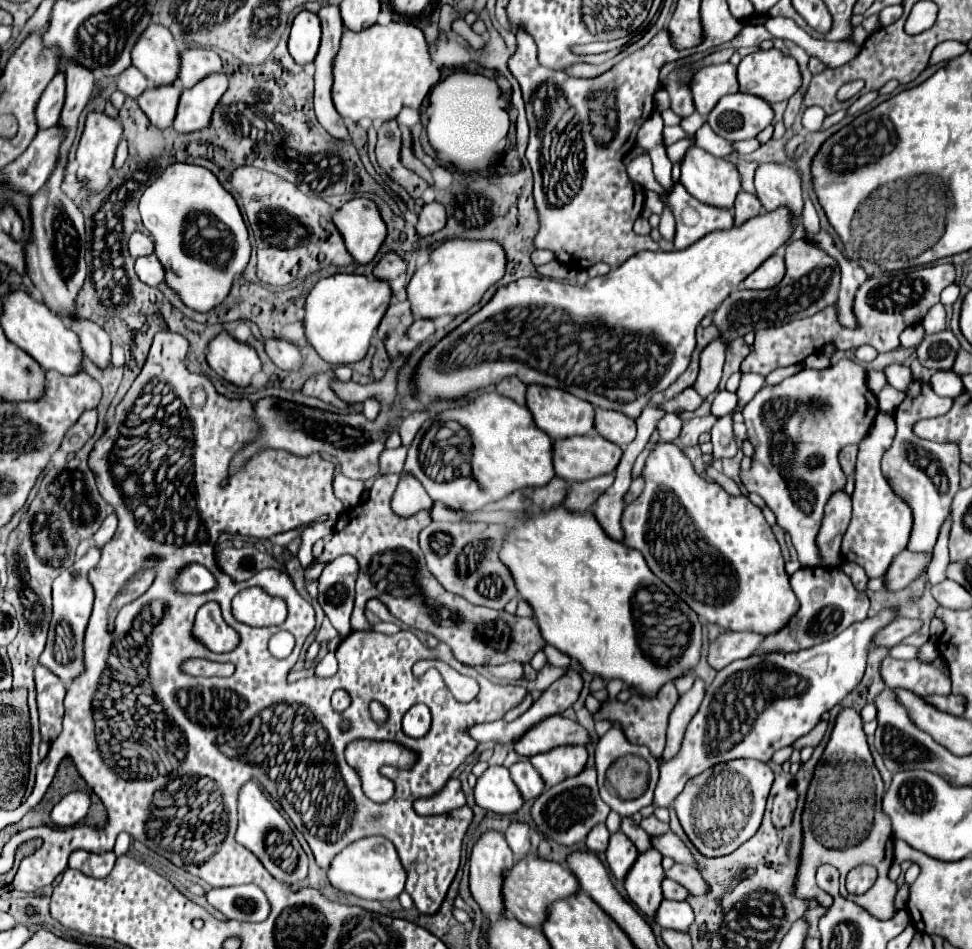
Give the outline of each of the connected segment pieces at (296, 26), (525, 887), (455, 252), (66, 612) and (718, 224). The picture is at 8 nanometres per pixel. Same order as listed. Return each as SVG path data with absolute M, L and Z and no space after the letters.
M300 11L294 17L290 39L288 39L288 49L294 61L298 63L310 63L320 45L320 19L312 11Z
M526 855L516 865L512 865L512 869L504 873L504 885L502 885L506 915L512 915L514 919L518 919L528 927L540 927L546 919L546 907L558 899L566 899L574 895L576 891L578 891L576 877L568 873L566 867L536 855Z
M448 239L432 251L430 261L416 269L408 283L408 301L416 319L460 315L474 307L482 295L506 273L506 253L498 241Z
M92 545L84 557L80 557L76 563L72 563L68 569L64 569L58 575L52 587L54 615L48 631L48 643L40 657L40 665L50 669L54 675L58 675L66 687L80 673L84 673L84 631L94 603L94 589L88 583L88 569L92 569L98 561L100 561L100 549Z
M676 183L674 191L668 195L668 205L676 217L676 249L686 249L704 235L718 229L730 229L734 225L732 211L696 201L680 183Z

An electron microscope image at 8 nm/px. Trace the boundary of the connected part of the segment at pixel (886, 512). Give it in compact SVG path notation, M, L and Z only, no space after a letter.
M878 413L874 417L872 429L868 437L858 443L858 463L854 477L854 493L852 493L852 521L842 541L842 555L846 561L854 561L864 567L868 577L882 577L890 567L892 559L906 549L910 529L912 529L912 511L904 501L890 489L888 481L880 471L880 459L884 451L892 445L896 433L894 419L886 413Z

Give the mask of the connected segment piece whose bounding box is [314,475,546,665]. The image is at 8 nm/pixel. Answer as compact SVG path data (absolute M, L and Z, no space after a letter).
M398 475L376 477L370 497L352 509L344 509L334 525L334 535L326 543L316 563L328 563L340 555L352 555L358 561L356 601L352 611L352 629L366 629L364 605L368 599L380 599L390 613L412 629L420 629L444 641L454 657L464 665L500 665L508 661L528 663L536 651L544 649L546 641L532 617L516 617L506 611L470 605L464 597L452 595L440 587L436 577L426 567L424 553L418 547L418 533L432 521L428 511L412 517L398 517L390 509L392 493L398 485Z

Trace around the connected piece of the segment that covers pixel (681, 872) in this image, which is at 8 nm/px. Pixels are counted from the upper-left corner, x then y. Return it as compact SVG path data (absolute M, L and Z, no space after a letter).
M674 863L674 865L666 871L666 877L678 881L680 885L684 885L684 887L686 887L690 893L694 893L694 895L704 895L704 893L708 891L708 887L706 887L704 879L700 877L700 873L698 873L694 867L690 867L690 865Z

